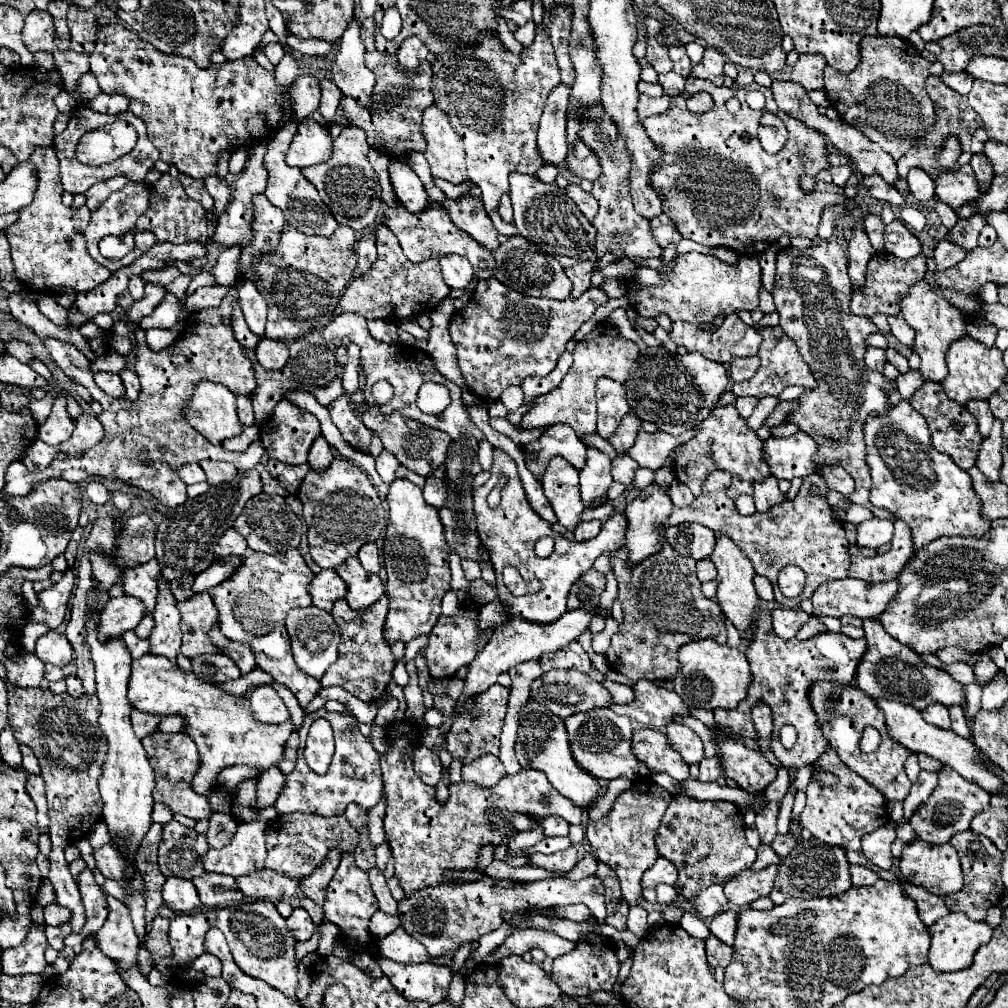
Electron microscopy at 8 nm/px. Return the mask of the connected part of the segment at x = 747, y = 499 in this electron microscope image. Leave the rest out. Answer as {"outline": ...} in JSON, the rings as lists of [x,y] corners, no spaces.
{"outline":[[[738,496],[738,498],[734,500],[734,504],[736,504],[736,510],[742,512],[744,516],[756,512],[756,510],[754,510],[754,500],[752,500],[752,496]]]}

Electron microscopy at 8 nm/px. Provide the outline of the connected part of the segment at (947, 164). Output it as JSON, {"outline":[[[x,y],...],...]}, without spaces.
{"outline":[[[952,136],[950,140],[946,140],[944,148],[938,152],[936,158],[938,158],[938,162],[940,162],[942,168],[952,168],[952,166],[956,164],[958,156],[960,156],[960,144],[958,144],[958,140]]]}

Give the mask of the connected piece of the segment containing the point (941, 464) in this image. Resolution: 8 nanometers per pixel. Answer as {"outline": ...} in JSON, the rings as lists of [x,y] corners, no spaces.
{"outline":[[[900,400],[888,414],[868,418],[864,442],[872,476],[870,502],[910,526],[914,542],[910,560],[920,548],[942,536],[982,538],[990,530],[990,520],[980,516],[980,498],[974,494],[968,472],[962,472],[946,454],[932,446],[926,420],[906,400]]]}

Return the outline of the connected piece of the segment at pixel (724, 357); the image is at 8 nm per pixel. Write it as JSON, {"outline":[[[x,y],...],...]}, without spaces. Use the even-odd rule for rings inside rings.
{"outline":[[[736,314],[726,316],[722,326],[716,332],[712,332],[712,334],[704,332],[704,330],[696,330],[688,322],[674,322],[670,338],[678,346],[684,346],[686,350],[692,350],[692,352],[700,352],[704,358],[720,362],[720,364],[728,364],[732,358],[738,358],[738,356],[756,356],[756,352],[758,352],[758,348],[762,344],[760,332],[756,328],[752,328],[752,326],[746,326]]]}

